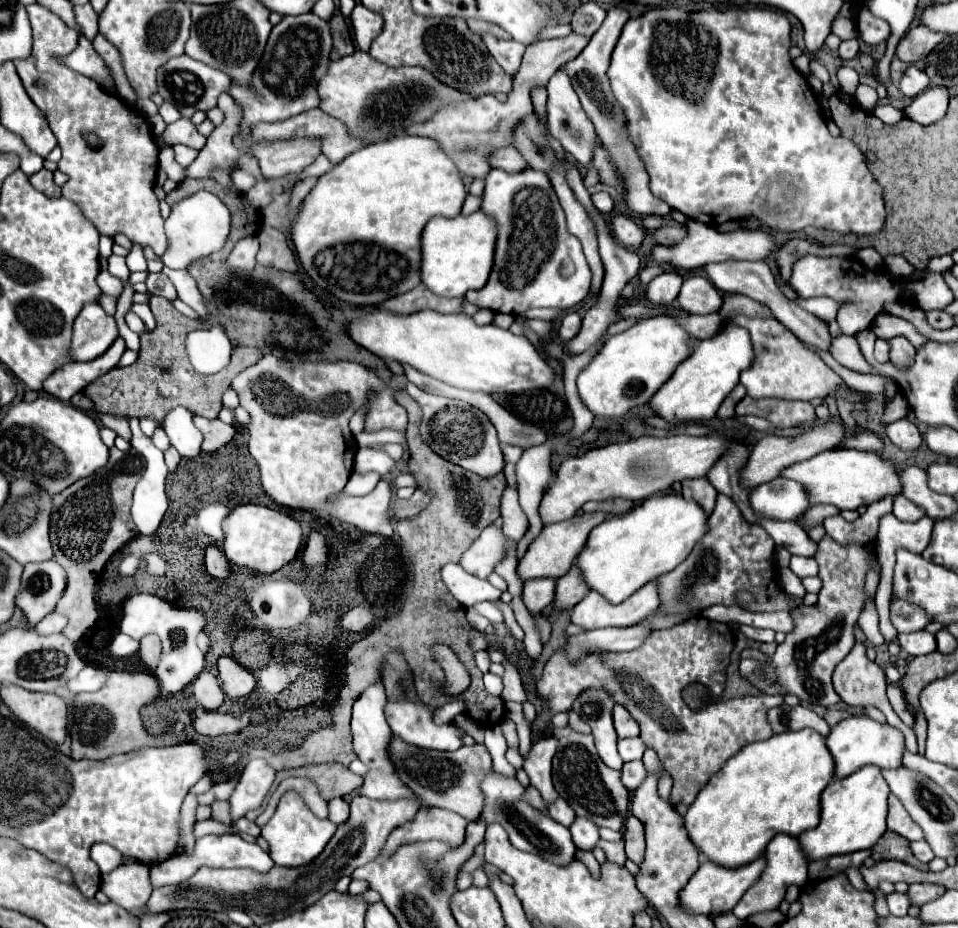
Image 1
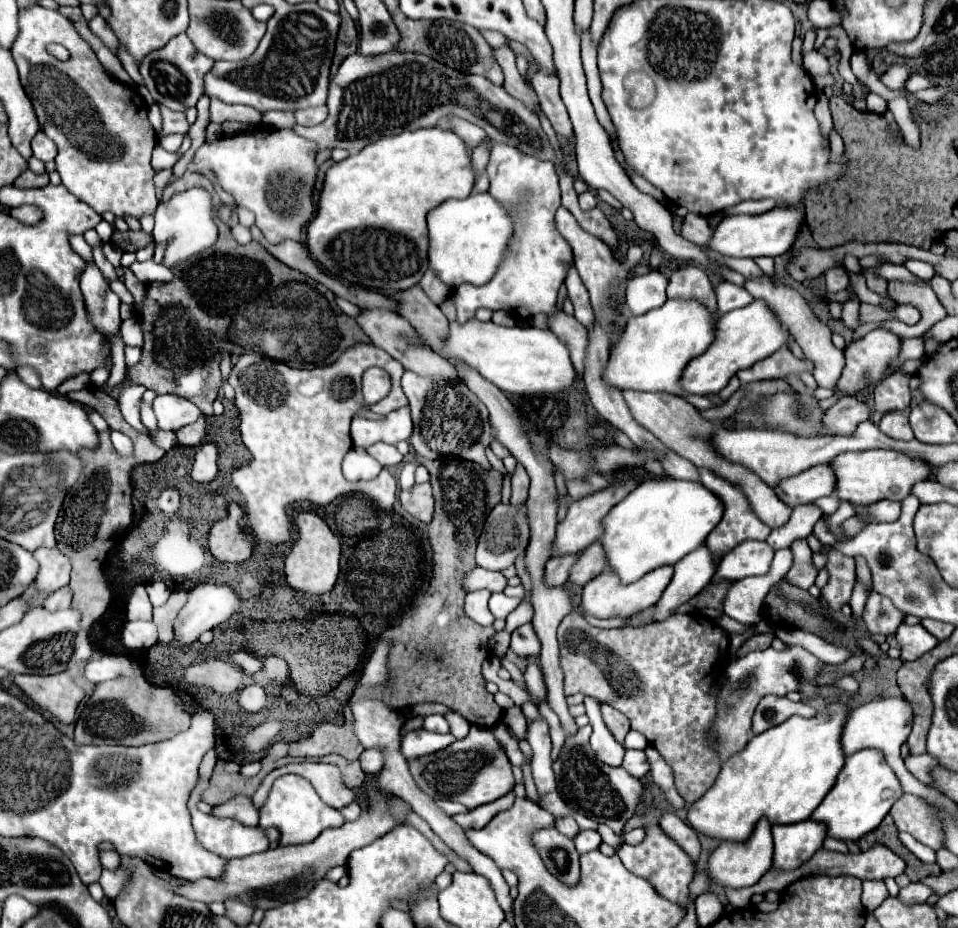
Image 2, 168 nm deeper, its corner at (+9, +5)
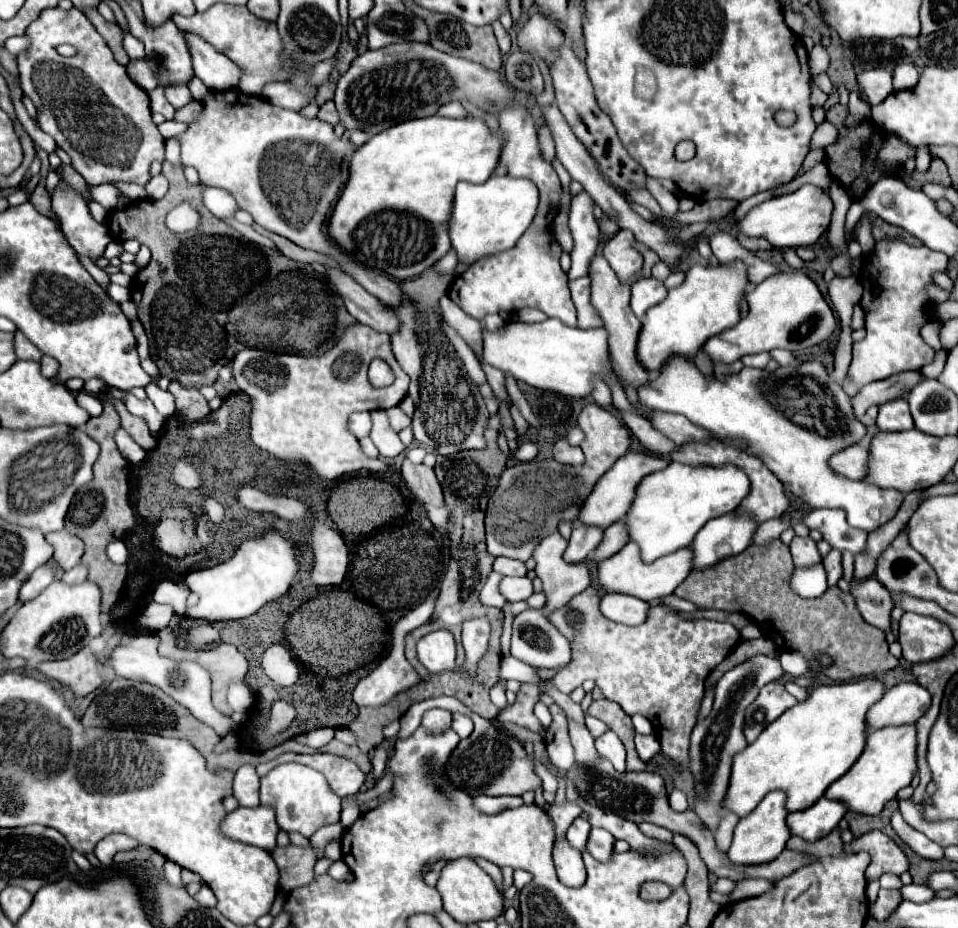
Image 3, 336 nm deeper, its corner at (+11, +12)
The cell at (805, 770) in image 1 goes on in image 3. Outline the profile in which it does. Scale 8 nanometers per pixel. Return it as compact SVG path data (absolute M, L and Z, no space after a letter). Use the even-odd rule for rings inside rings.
M876 678L816 686L804 702L788 708L756 738L754 744L748 744L734 756L724 808L744 818L772 790L784 790L788 794L786 808L790 812L810 808L864 752L868 736L866 712L884 696L884 692L886 684Z

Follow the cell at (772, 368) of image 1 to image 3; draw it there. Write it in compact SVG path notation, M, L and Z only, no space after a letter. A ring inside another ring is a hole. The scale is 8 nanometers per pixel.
M762 352L762 354L752 354L752 356L744 356L742 358L744 366L752 366L752 368L766 368L770 362L770 354Z

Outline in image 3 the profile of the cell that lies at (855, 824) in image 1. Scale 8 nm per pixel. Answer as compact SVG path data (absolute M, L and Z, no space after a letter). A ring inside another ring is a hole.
M916 724L904 726L886 726L868 734L864 754L856 760L856 764L838 778L828 790L826 796L832 800L842 800L850 806L852 812L860 814L880 814L884 804L896 796L902 786L908 786L918 772L918 738Z

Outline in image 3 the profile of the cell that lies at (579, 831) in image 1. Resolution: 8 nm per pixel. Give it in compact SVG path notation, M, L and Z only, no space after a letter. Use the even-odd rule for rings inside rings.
M592 828L590 838L588 838L588 852L598 860L598 862L608 862L614 854L614 838L608 830L602 828Z

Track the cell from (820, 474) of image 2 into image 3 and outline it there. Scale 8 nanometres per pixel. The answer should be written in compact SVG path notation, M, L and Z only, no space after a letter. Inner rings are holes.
M864 440L838 452L832 456L830 466L850 480L864 480L868 474L868 442Z

